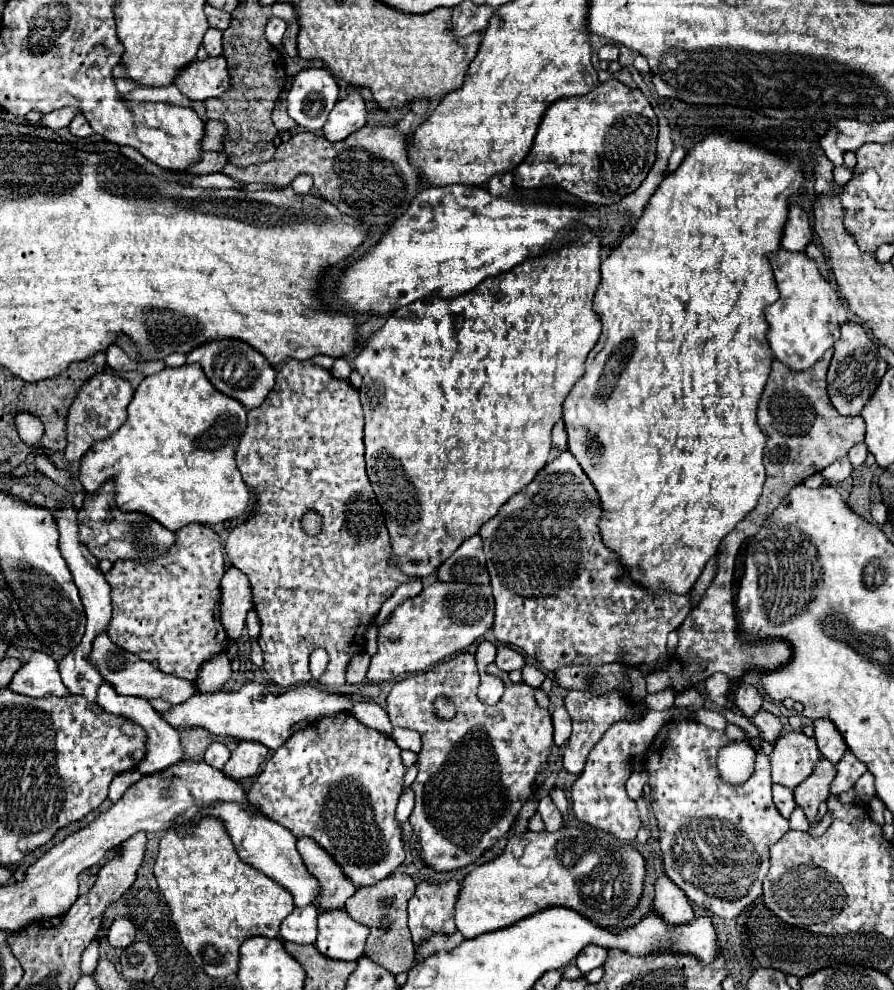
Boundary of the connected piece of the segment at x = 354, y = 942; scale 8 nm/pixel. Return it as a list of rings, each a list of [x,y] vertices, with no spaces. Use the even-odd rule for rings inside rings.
[[[341,909],[321,911],[317,921],[319,935],[315,947],[319,953],[337,961],[357,961],[357,957],[363,955],[369,927],[353,921]]]

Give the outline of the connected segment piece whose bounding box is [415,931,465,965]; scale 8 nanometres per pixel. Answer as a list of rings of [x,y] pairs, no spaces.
[[[455,931],[451,935],[445,935],[445,933],[433,933],[431,937],[427,937],[425,941],[421,941],[417,947],[415,947],[415,965],[419,965],[423,959],[439,953],[439,951],[453,951],[455,947],[459,947],[461,943],[465,941],[465,937]]]

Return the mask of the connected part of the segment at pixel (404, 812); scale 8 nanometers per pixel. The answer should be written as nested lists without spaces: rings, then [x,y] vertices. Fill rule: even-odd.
[[[405,789],[405,791],[403,791],[403,795],[401,795],[401,799],[399,799],[397,815],[395,815],[395,819],[397,819],[397,825],[399,825],[399,827],[409,819],[409,815],[411,815],[411,811],[413,811],[413,801],[415,801],[413,791],[411,791],[411,789]]]

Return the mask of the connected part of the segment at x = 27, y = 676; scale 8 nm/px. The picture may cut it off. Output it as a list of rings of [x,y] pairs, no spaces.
[[[33,653],[33,657],[15,673],[9,689],[29,697],[67,697],[69,689],[65,689],[57,663],[47,653]]]

